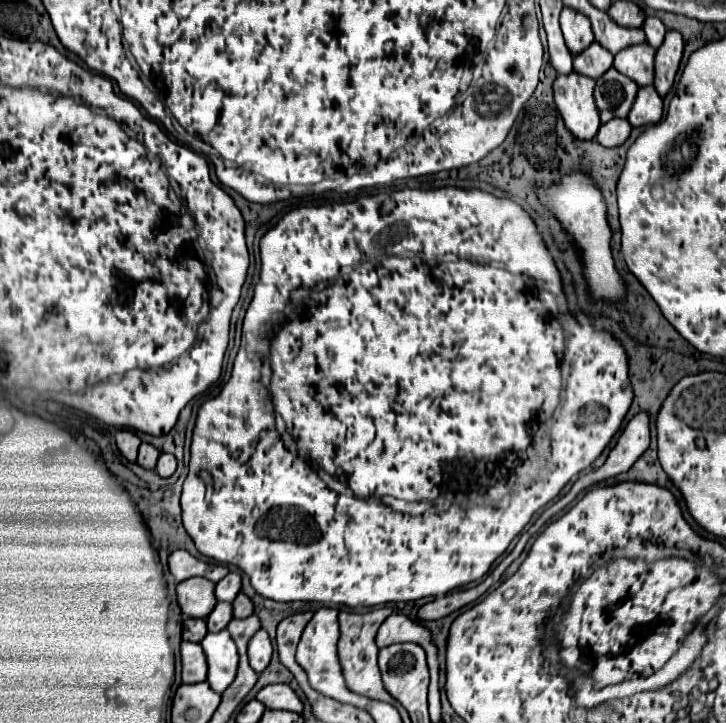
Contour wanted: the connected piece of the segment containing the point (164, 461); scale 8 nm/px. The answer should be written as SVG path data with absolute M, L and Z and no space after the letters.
M162 454L158 458L158 466L156 472L160 478L170 478L176 472L176 458L172 454Z

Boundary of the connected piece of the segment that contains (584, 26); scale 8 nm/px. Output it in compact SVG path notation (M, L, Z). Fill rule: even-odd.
M564 8L562 16L560 16L560 26L562 26L562 34L566 40L566 46L570 48L572 54L582 52L592 40L592 24L586 16L582 16L580 12L574 12L572 8Z

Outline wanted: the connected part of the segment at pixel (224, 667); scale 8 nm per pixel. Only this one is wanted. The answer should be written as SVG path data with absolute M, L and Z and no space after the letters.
M228 630L208 632L200 642L208 662L208 678L206 682L214 692L224 692L228 684L236 678L238 668L238 652L234 640L228 636Z

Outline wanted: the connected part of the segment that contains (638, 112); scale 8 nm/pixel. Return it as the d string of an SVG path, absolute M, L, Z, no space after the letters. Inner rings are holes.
M642 86L638 90L638 96L632 104L632 110L628 114L630 124L642 126L642 124L654 124L662 118L662 98L656 92L654 86Z

